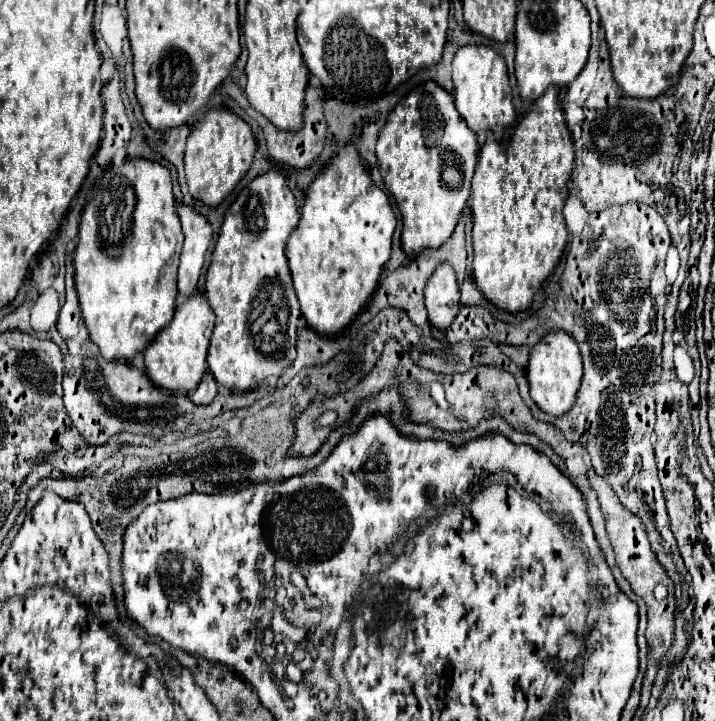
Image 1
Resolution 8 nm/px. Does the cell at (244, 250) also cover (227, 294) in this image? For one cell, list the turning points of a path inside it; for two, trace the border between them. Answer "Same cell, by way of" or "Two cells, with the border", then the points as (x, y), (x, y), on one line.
Same cell, by way of (244, 287)

